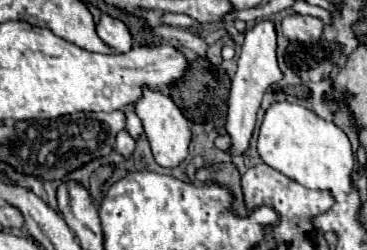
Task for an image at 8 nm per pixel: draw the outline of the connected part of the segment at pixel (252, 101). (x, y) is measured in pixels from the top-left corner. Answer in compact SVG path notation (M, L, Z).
M259 20L251 30L245 32L245 40L241 46L239 56L239 68L231 80L231 92L229 92L229 114L227 114L227 132L231 136L231 154L243 154L249 146L249 138L255 126L255 118L263 100L263 94L269 86L277 84L281 80L281 70L277 66L275 56L275 24L271 20Z

